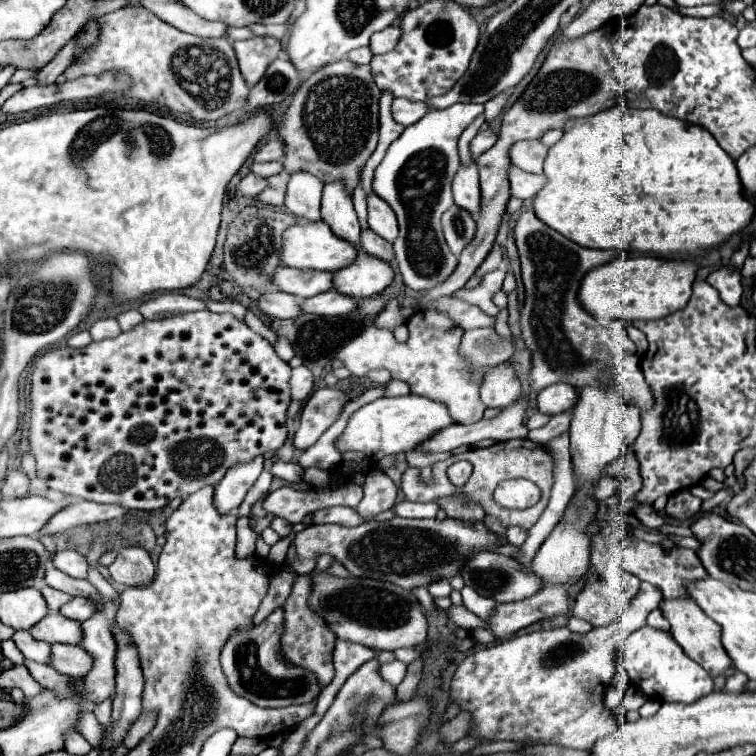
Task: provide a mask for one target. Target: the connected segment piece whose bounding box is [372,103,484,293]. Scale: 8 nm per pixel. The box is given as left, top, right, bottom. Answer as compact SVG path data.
M454 103L448 109L430 111L424 119L404 129L404 133L388 147L374 173L374 193L394 209L400 223L400 235L394 241L394 251L402 279L412 291L424 293L440 285L456 269L458 259L444 241L440 217L454 203L450 185L460 165L458 139L482 111L484 105L474 103Z

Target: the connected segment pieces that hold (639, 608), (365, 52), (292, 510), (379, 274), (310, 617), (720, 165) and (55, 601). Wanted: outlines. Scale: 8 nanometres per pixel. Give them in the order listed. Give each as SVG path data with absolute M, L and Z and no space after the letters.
M642 583L640 593L630 601L630 605L624 609L622 619L616 623L610 623L606 627L596 627L586 635L572 633L566 627L516 635L494 647L480 649L474 655L466 657L452 679L450 699L458 701L460 709L472 713L474 723L470 735L484 737L486 741L502 741L502 739L528 741L528 743L540 741L570 749L590 749L598 739L616 731L614 711L610 711L604 705L604 691L606 691L604 684L608 684L615 673L614 657L618 647L624 645L624 639L628 639L632 631L646 625L648 613L654 611L660 605L660 601L662 601L662 593L650 583Z
M362 47L362 49L350 51L350 53L348 53L348 59L350 59L350 61L354 61L356 65L366 65L366 63L370 63L372 53L370 53L370 49L368 49L368 47Z
M358 485L322 487L322 489L312 489L308 493L300 493L290 487L280 487L268 493L264 509L270 513L270 517L282 517L294 525L300 523L308 513L314 513L322 507L332 507L332 505L356 507L360 499L362 499L362 487Z
M362 251L350 267L344 267L342 271L334 273L336 291L358 299L384 291L392 281L392 265L384 263L382 259L376 259L374 255L368 255L366 251Z
M311 574L300 575L292 587L290 597L284 603L286 623L284 623L284 635L282 635L282 653L288 661L292 661L298 667L310 669L318 675L318 681L322 687L326 687L335 675L332 665L332 651L334 651L336 637L322 619L307 605L308 597L312 592Z
M618 103L616 107L612 107L608 111L600 111L596 115L584 117L584 119L570 119L564 125L562 139L548 149L548 157L544 161L544 175L546 175L546 185L544 185L544 189L540 189L536 193L536 197L532 201L536 217L542 223L546 223L548 227L562 233L564 237L568 237L570 241L590 247L590 249L632 251L632 255L688 253L688 255L696 257L696 255L704 255L710 249L720 247L730 235L744 229L754 217L754 205L742 193L734 159L728 157L728 153L716 143L716 139L710 131L704 131L704 127L694 127L694 123L688 123L688 121L682 121L676 117L666 117L664 113L660 113L656 109L632 109L632 107L628 107L628 103Z
M44 585L44 587L40 589L40 593L44 595L44 599L46 599L50 611L58 611L66 601L72 599L70 595L66 595L66 593L62 593L62 591L54 591L54 589L50 589L48 585Z

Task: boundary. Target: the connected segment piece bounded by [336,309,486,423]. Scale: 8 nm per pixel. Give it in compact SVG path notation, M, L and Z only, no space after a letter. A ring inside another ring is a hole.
M416 311L410 317L410 337L406 343L394 339L392 331L368 325L338 350L338 359L354 377L366 377L368 371L386 367L392 379L406 381L410 391L436 401L446 403L450 415L456 423L476 423L486 409L480 399L480 379L472 373L472 367L460 357L458 347L464 329L452 323L446 315L438 311Z

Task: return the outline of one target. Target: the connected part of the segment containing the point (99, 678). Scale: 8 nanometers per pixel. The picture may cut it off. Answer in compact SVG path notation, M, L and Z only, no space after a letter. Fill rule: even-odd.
M106 601L102 611L94 613L80 625L82 627L80 647L84 647L84 651L88 651L94 661L90 669L90 681L86 681L88 697L96 703L114 695L116 641L110 631L110 623L114 621L114 617L116 605L112 601Z

